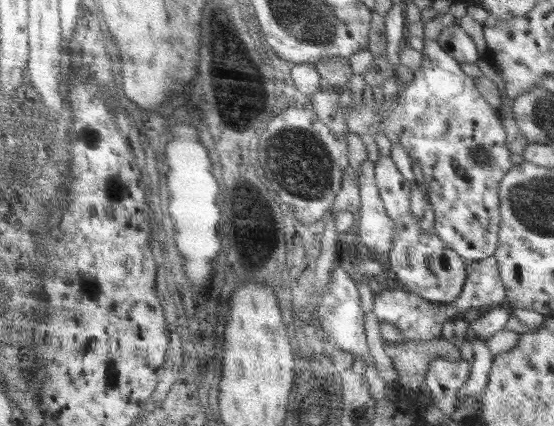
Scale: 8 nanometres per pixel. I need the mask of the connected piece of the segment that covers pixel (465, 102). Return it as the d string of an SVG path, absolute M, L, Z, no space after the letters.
M430 35L430 37L425 38L423 42L424 48L421 50L423 62L421 62L421 66L414 71L414 78L411 80L411 83L405 85L405 88L400 93L398 92L397 102L395 102L391 112L389 112L385 118L379 116L371 106L361 101L358 105L351 105L351 110L349 110L349 114L347 114L347 118L344 118L344 120L346 121L348 130L359 137L365 136L365 134L371 134L371 136L375 137L378 132L386 134L392 145L398 142L407 151L409 158L416 160L416 163L419 164L419 168L421 168L423 180L425 184L427 184L427 193L429 196L427 202L435 213L435 225L432 231L437 233L437 236L439 236L441 240L444 240L449 248L457 252L467 264L470 264L471 262L478 262L479 260L494 256L495 249L499 242L498 232L501 224L499 184L503 176L505 176L514 165L510 159L512 153L507 149L507 145L505 144L505 127L503 127L499 112L493 109L490 104L487 104L487 101L477 90L473 78L465 75L460 68L460 63L449 56L445 50L441 49L441 46L437 43L437 40L435 40L435 35Z

